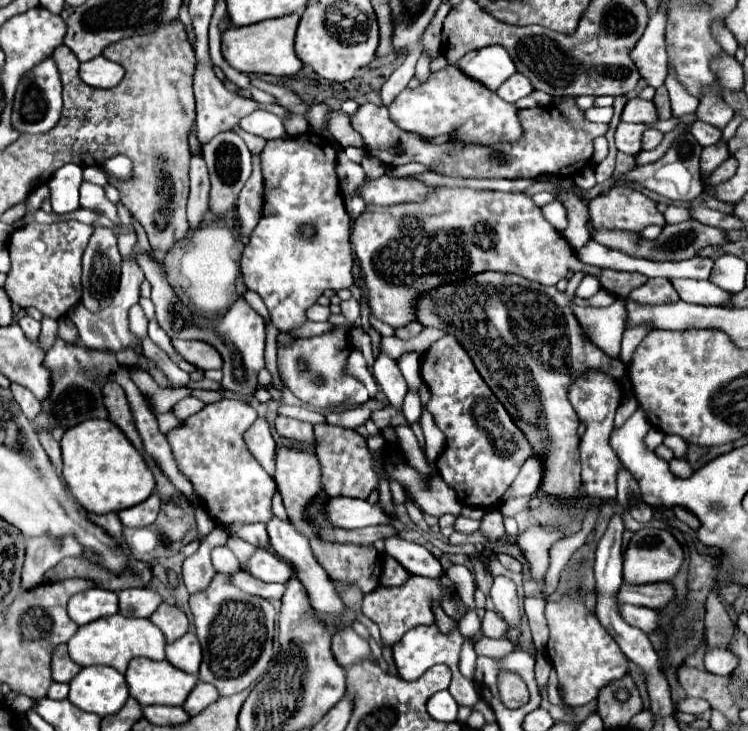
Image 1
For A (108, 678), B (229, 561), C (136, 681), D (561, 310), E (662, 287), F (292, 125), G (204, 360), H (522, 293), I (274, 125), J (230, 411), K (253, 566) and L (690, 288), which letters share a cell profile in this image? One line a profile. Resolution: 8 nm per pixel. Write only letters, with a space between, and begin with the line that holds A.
A
B
C
D H
E
F
G
I
J
K
L

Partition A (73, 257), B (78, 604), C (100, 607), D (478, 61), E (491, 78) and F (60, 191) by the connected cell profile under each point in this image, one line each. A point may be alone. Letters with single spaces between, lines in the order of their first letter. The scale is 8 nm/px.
A
B C
D E
F

